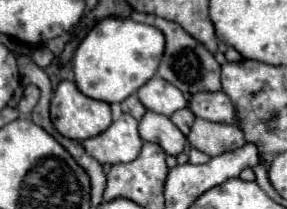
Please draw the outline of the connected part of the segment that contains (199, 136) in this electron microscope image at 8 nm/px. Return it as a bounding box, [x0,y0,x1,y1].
[188,119,244,157]

